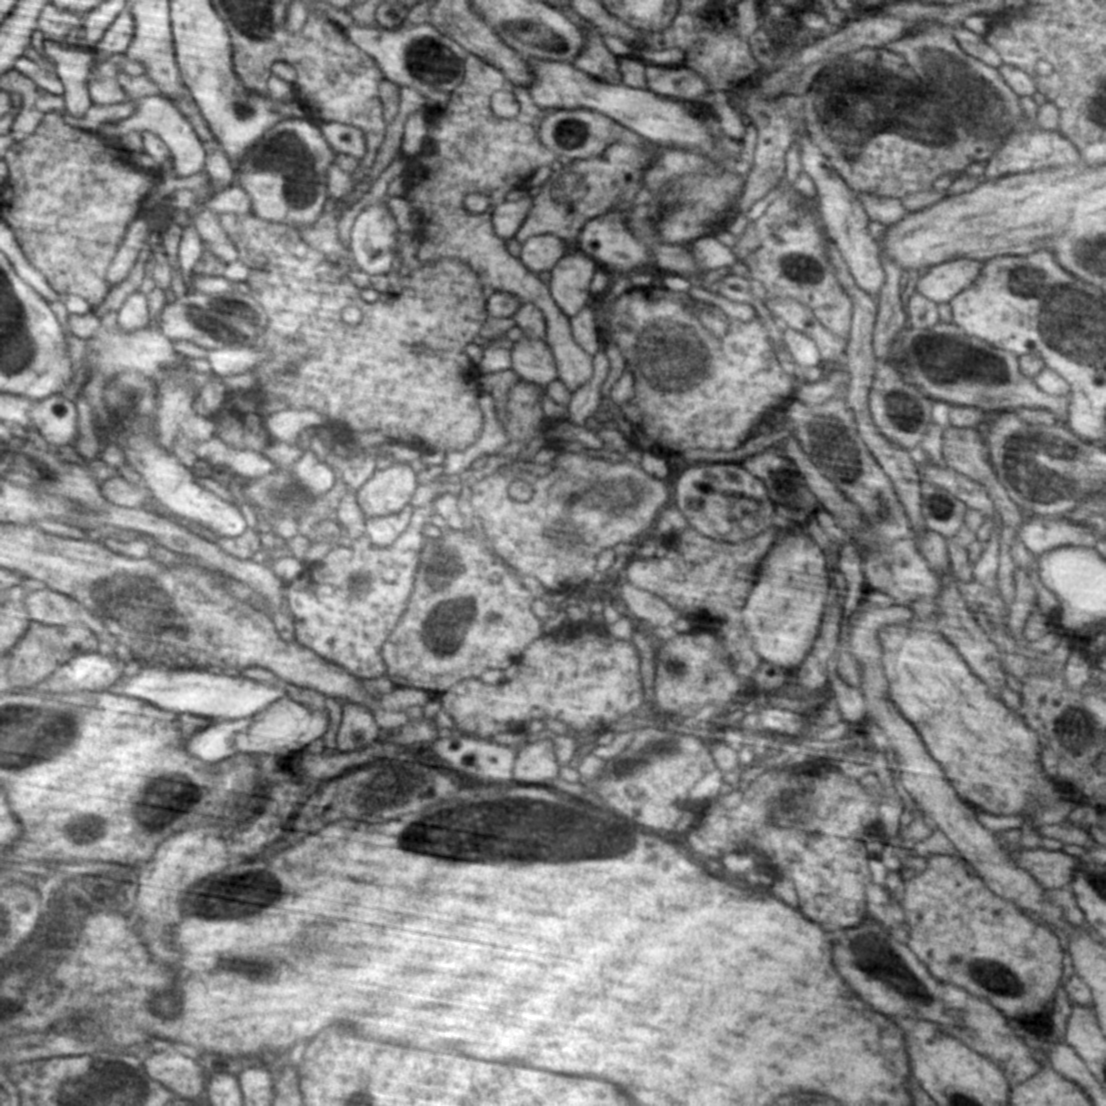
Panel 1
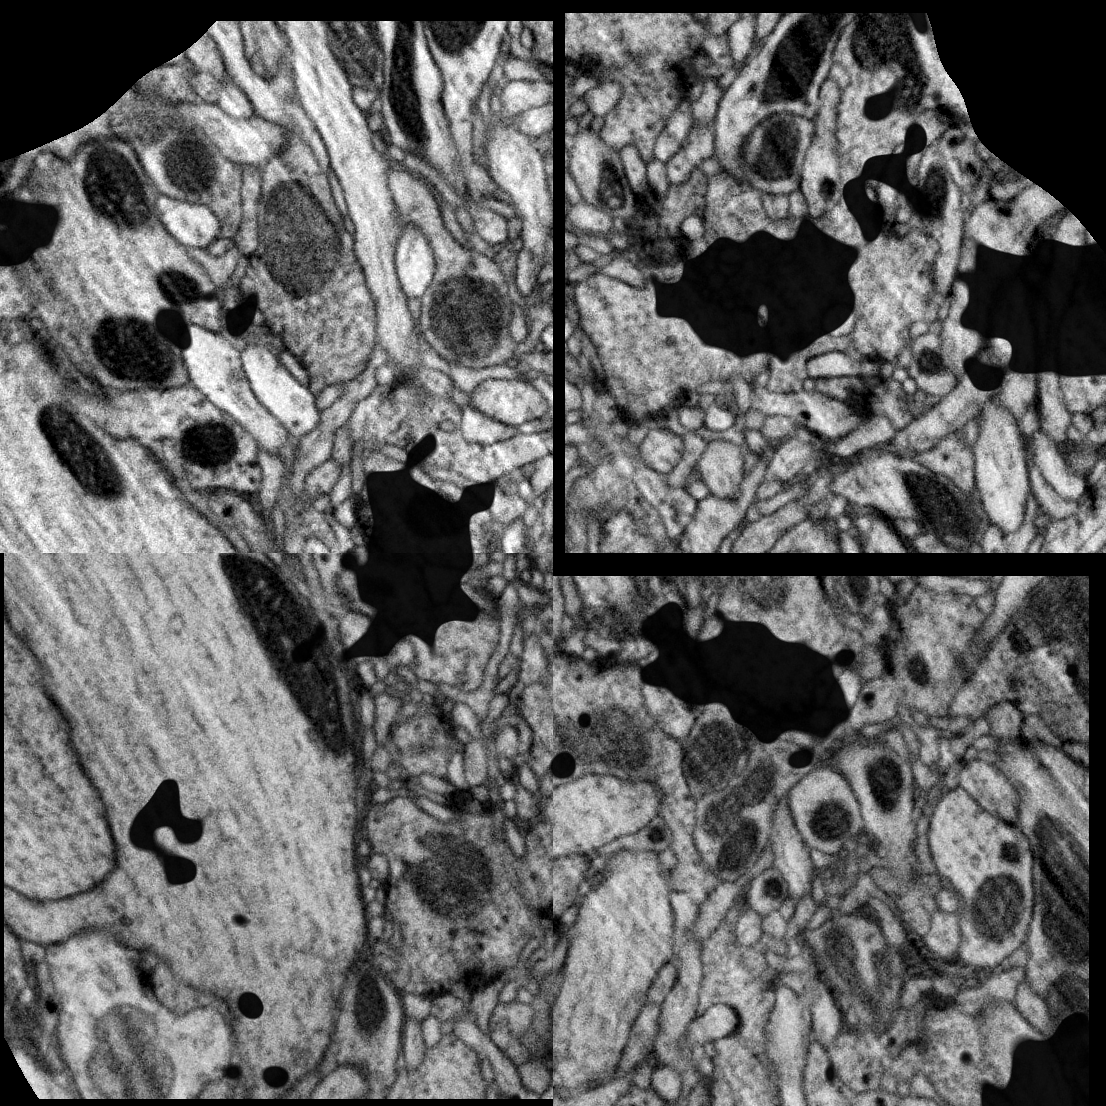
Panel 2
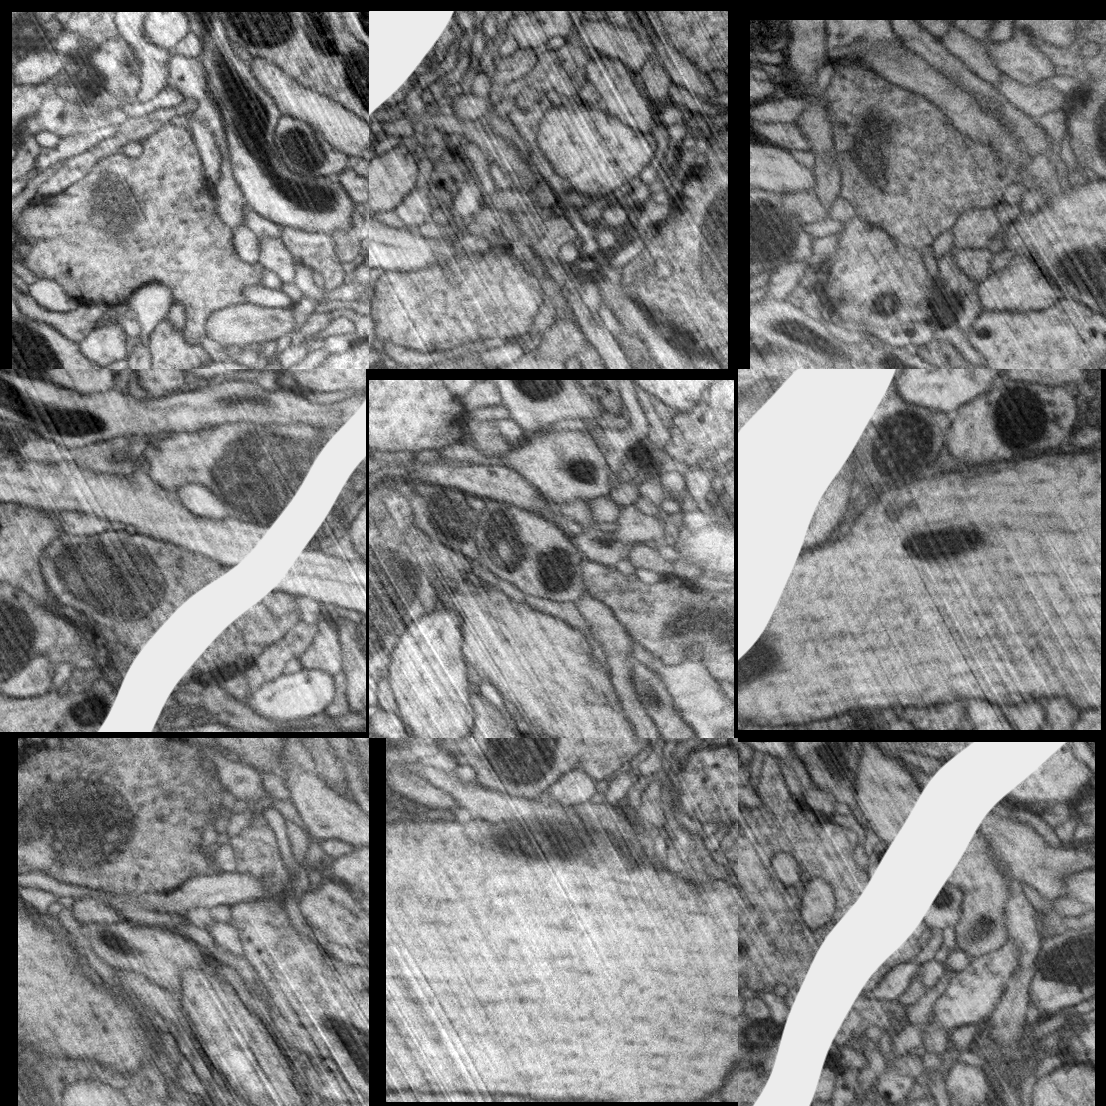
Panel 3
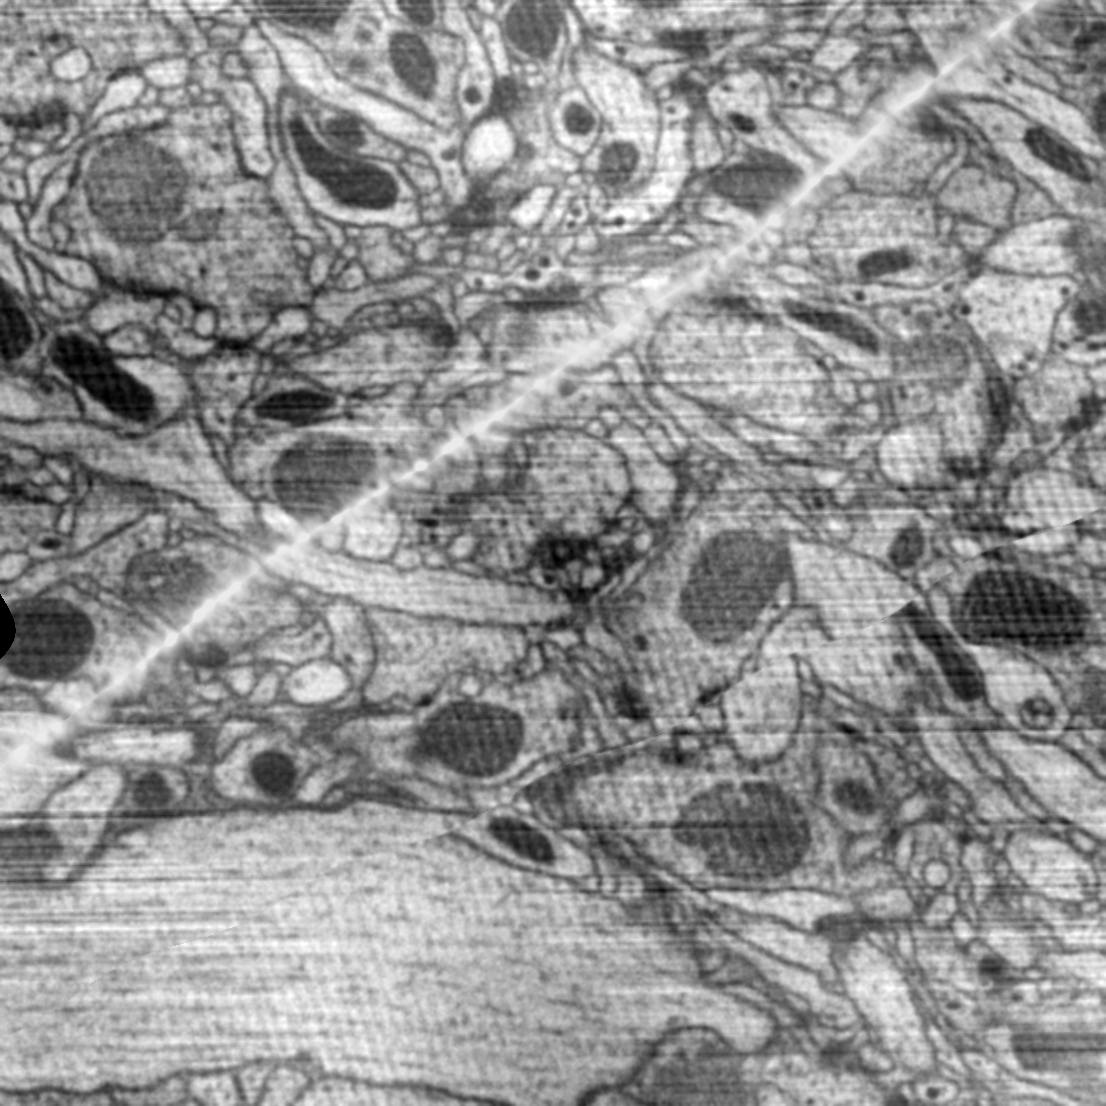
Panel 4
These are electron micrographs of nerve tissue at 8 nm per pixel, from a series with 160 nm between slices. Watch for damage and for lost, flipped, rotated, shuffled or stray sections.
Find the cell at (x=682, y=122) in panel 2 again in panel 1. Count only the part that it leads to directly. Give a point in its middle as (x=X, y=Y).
(x=215, y=239)

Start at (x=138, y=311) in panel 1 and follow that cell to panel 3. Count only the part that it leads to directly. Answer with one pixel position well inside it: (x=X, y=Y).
(x=105, y=345)

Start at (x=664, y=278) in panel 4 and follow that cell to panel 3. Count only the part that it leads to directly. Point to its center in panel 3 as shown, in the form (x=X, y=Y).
(x=964, y=1085)

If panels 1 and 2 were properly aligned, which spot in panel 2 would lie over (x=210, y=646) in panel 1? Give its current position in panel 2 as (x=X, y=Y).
(x=298, y=327)

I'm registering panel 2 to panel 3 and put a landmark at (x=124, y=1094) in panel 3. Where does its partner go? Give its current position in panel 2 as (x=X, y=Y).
(x=238, y=1053)

